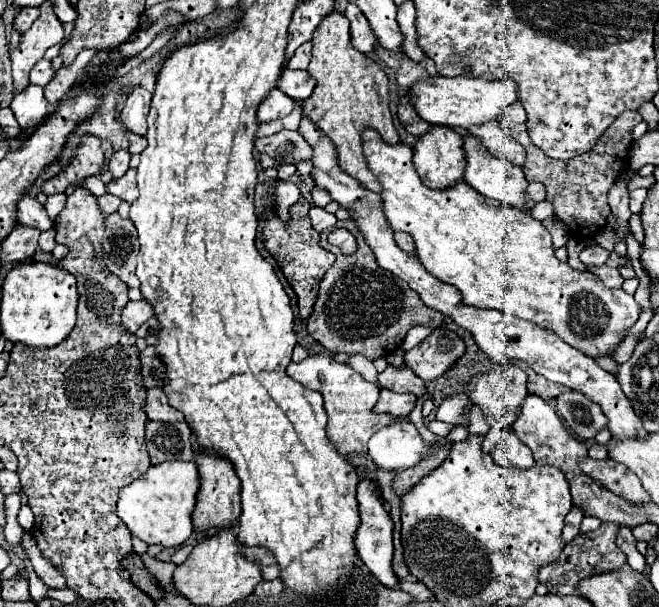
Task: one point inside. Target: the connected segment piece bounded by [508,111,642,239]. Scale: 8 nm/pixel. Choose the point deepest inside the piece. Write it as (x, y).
(578, 189)

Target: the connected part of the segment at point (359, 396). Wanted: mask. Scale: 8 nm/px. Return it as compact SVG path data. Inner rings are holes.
M312 355L306 357L300 363L290 363L286 373L302 383L308 389L316 389L318 393L322 393L324 397L324 409L328 413L328 427L326 433L328 437L334 441L334 445L338 447L338 451L342 455L350 455L350 453L366 453L368 451L368 439L372 437L372 433L376 433L378 429L390 425L394 421L392 415L386 413L374 413L374 405L378 401L378 391L380 387L374 383L368 383L358 371L354 371L350 365L338 363L334 361L334 357L330 355Z

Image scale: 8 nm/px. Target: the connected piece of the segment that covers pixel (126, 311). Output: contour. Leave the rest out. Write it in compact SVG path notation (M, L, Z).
M144 299L140 301L130 301L124 309L122 309L122 319L120 319L120 325L126 333L136 333L138 327L142 323L146 323L150 317L154 315L154 309L144 303Z

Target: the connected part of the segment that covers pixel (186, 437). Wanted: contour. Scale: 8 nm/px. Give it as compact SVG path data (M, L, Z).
M148 421L146 423L146 449L150 455L150 461L162 463L170 459L180 459L180 461L192 461L194 451L192 451L192 429L184 421L176 423L158 423L158 421Z

